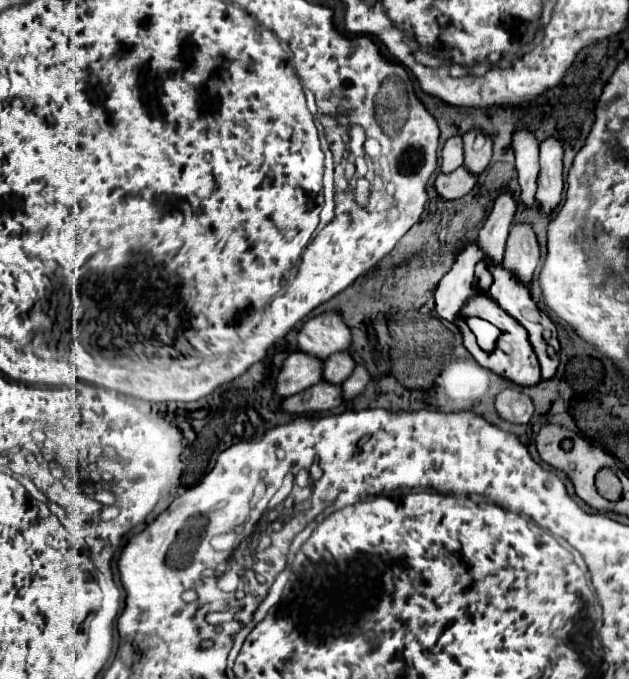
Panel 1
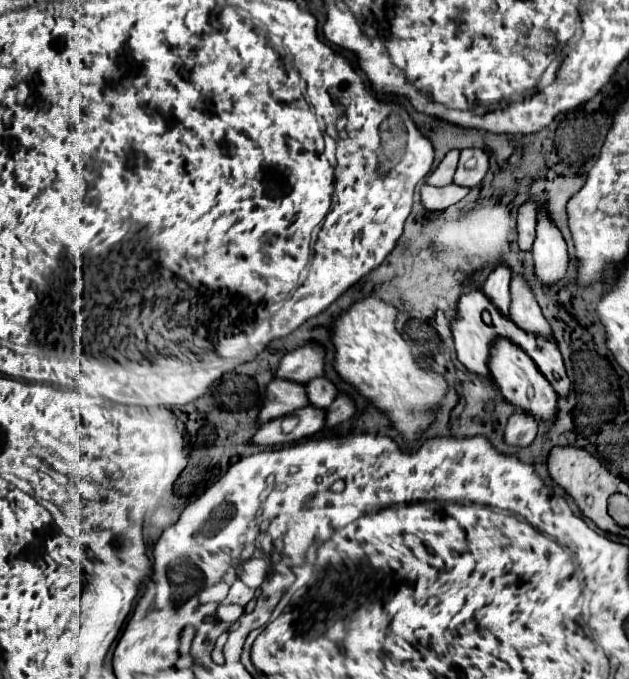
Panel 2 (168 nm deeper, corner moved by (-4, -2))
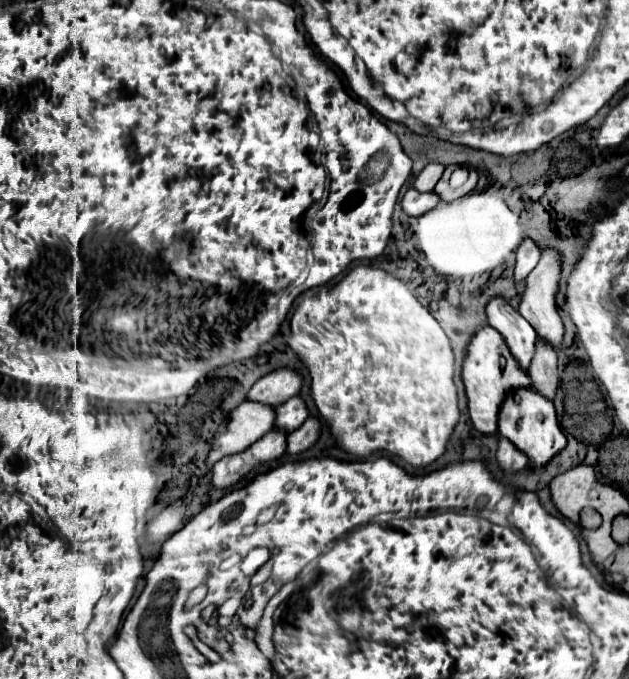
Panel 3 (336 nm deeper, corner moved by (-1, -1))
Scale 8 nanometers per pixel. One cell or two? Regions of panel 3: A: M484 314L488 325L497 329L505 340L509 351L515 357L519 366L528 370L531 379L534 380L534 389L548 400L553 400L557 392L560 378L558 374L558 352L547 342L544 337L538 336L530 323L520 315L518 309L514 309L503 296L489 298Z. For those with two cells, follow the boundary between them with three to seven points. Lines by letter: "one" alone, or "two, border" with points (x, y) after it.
A: two, border (538, 336), (534, 340), (533, 353), (528, 364), (528, 370)

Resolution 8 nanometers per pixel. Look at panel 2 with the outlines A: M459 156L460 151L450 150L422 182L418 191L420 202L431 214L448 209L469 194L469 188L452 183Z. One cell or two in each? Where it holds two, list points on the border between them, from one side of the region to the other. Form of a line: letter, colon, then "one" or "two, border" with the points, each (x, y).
A: two, border (424, 183), (436, 186), (451, 183)

